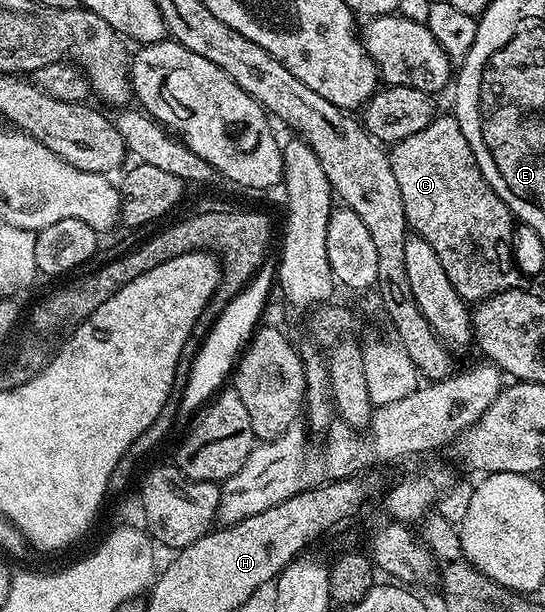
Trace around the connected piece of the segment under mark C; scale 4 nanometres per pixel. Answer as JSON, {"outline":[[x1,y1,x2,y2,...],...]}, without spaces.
{"outline":[[438,114,427,129,419,129,419,133,411,133,411,137,392,144,389,160,399,193,403,193,403,209,410,228,421,235,431,249,435,249,447,277,451,277,451,285,455,285,462,299,476,305,482,299,522,286,522,273,513,260,515,216,483,177,475,161,475,153,471,153,471,145,467,145,467,137,463,137,463,129,459,129,456,117]]}

